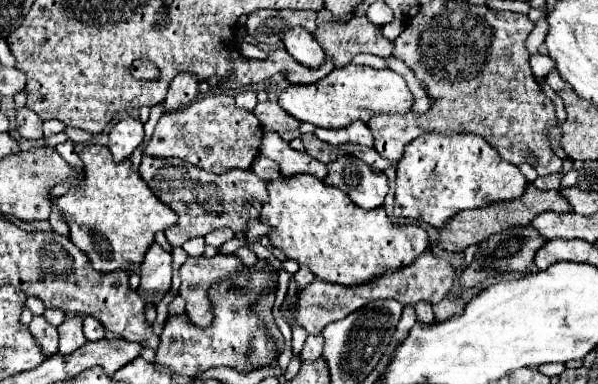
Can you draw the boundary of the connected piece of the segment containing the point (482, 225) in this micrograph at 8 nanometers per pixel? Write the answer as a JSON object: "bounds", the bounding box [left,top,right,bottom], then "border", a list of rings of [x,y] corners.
{"bounds":[438,183,570,253],"border":[[[530,183],[524,191],[524,195],[518,201],[504,201],[504,203],[496,203],[496,205],[488,205],[482,209],[470,209],[470,211],[462,211],[458,213],[448,225],[446,229],[440,231],[440,239],[438,239],[438,247],[450,251],[450,253],[460,253],[470,245],[480,245],[482,241],[486,241],[490,235],[500,233],[502,229],[508,227],[516,227],[516,225],[530,225],[532,219],[538,213],[544,211],[558,211],[558,213],[570,213],[570,203],[566,201],[566,197],[562,197],[560,191],[538,191],[534,189]]]}

